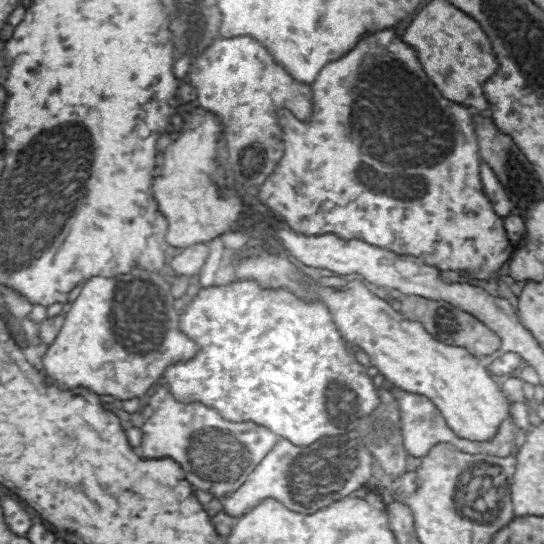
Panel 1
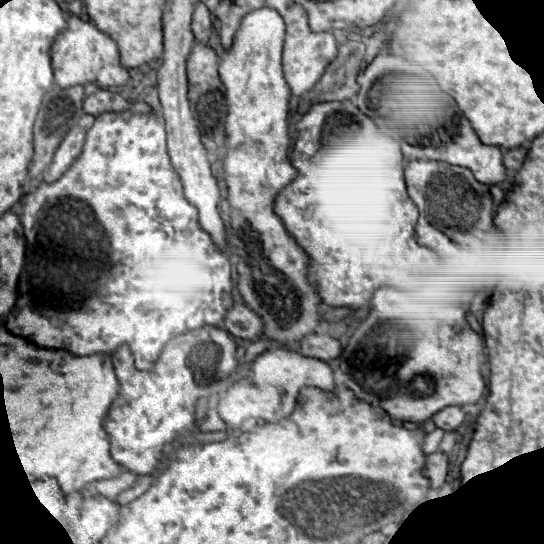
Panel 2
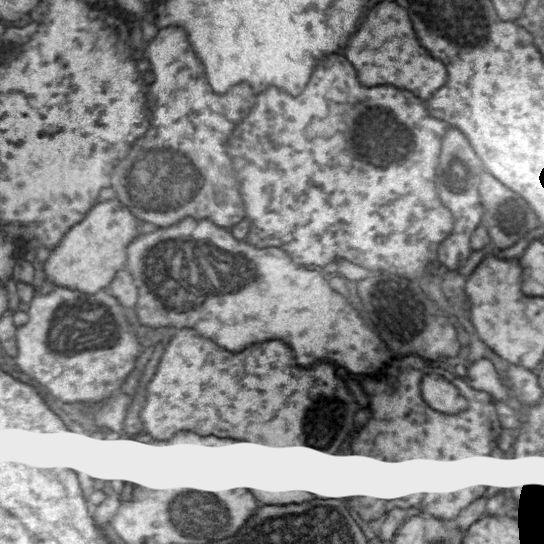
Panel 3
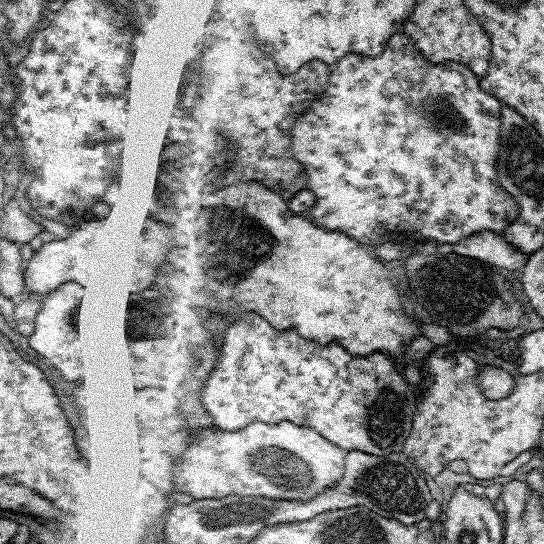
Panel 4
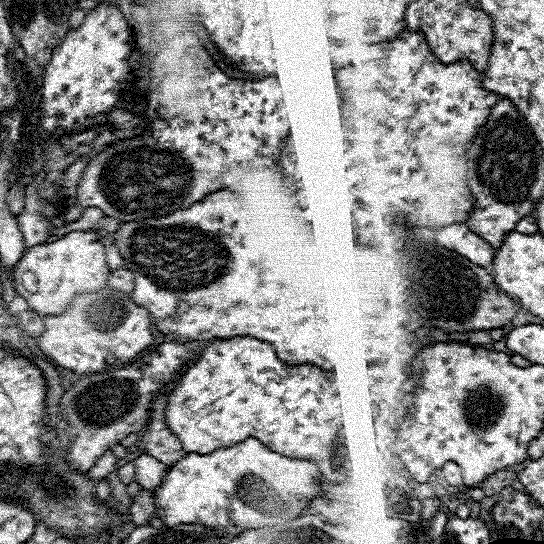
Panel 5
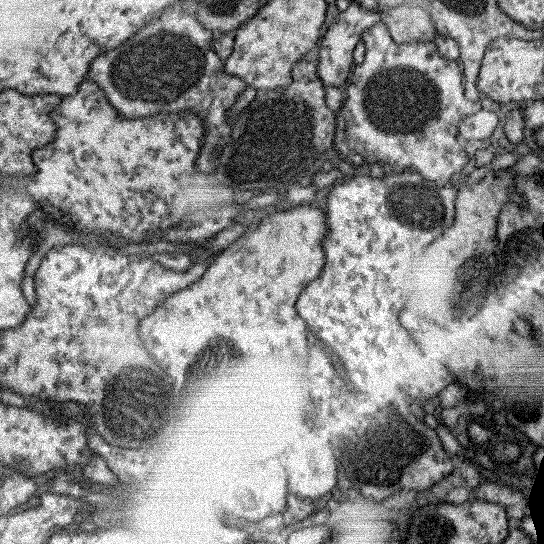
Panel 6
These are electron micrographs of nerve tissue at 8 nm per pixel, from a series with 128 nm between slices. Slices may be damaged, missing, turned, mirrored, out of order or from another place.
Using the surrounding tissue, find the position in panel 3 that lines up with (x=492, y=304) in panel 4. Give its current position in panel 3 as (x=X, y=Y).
(x=430, y=318)

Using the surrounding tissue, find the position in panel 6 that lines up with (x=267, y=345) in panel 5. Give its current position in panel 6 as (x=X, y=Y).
(x=310, y=287)

